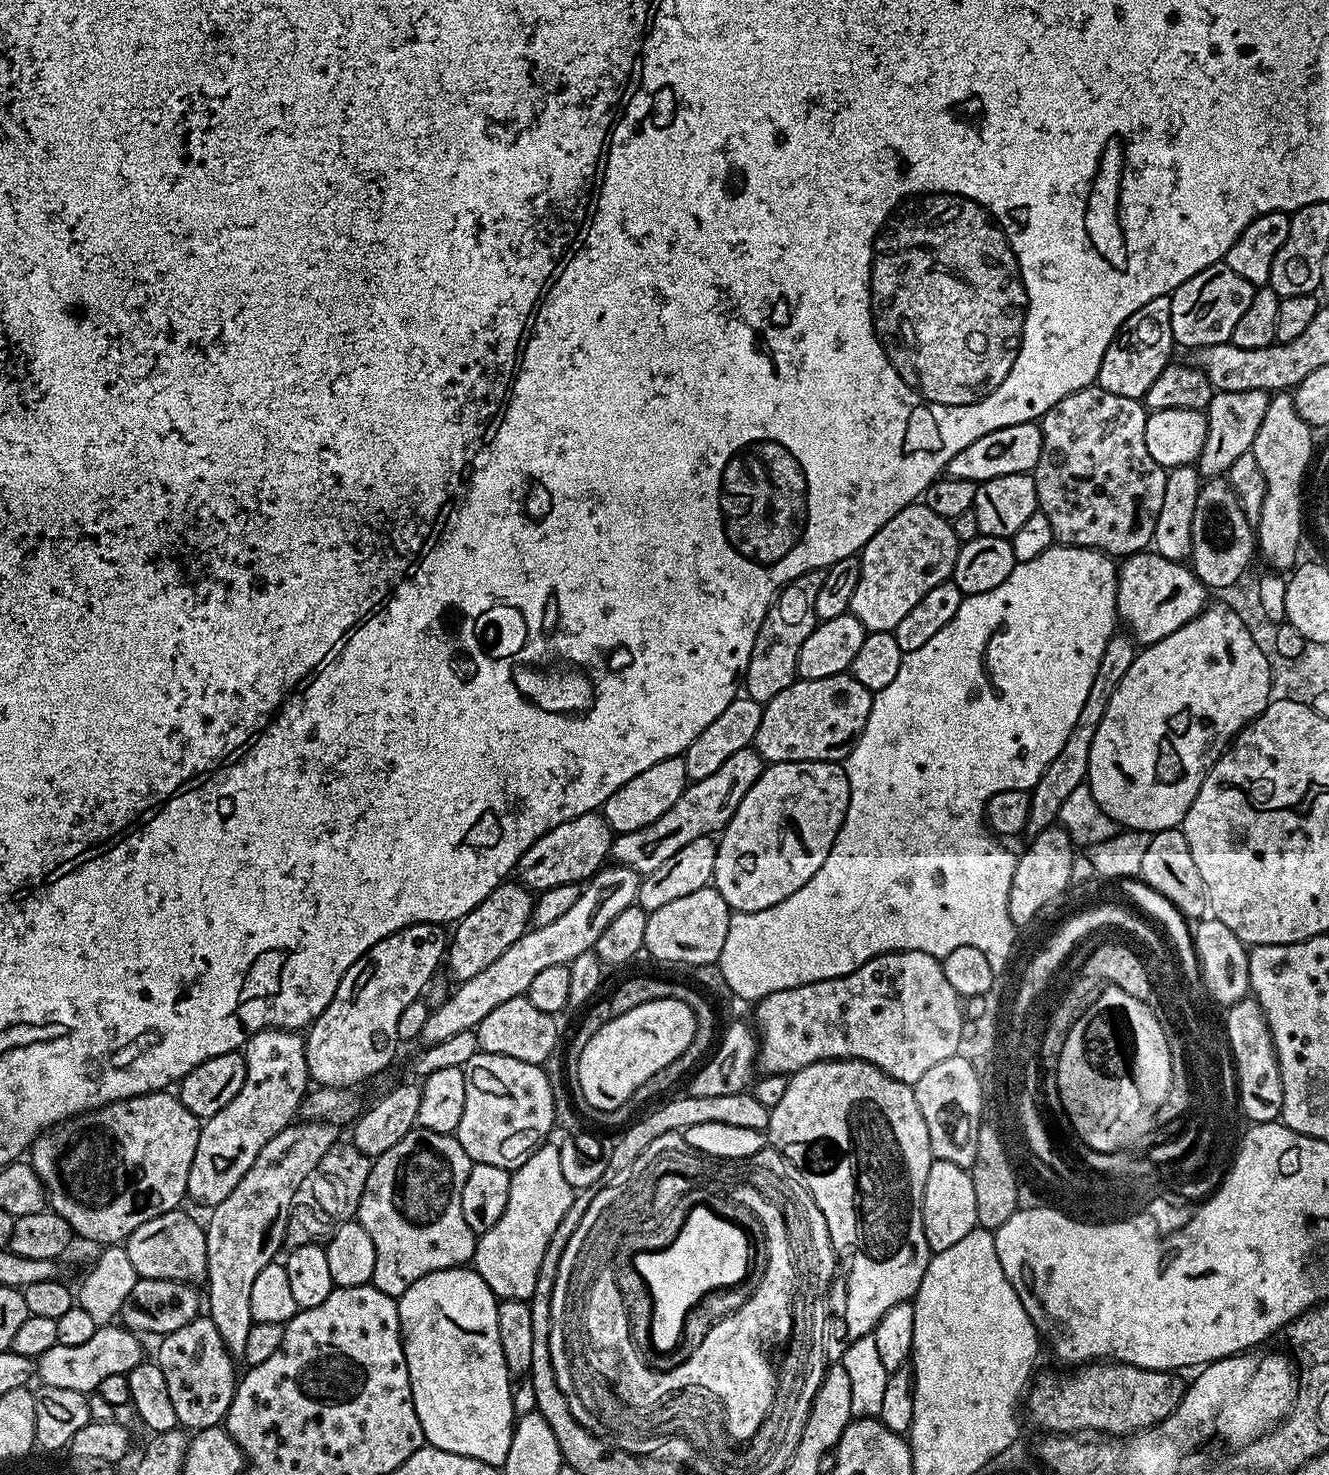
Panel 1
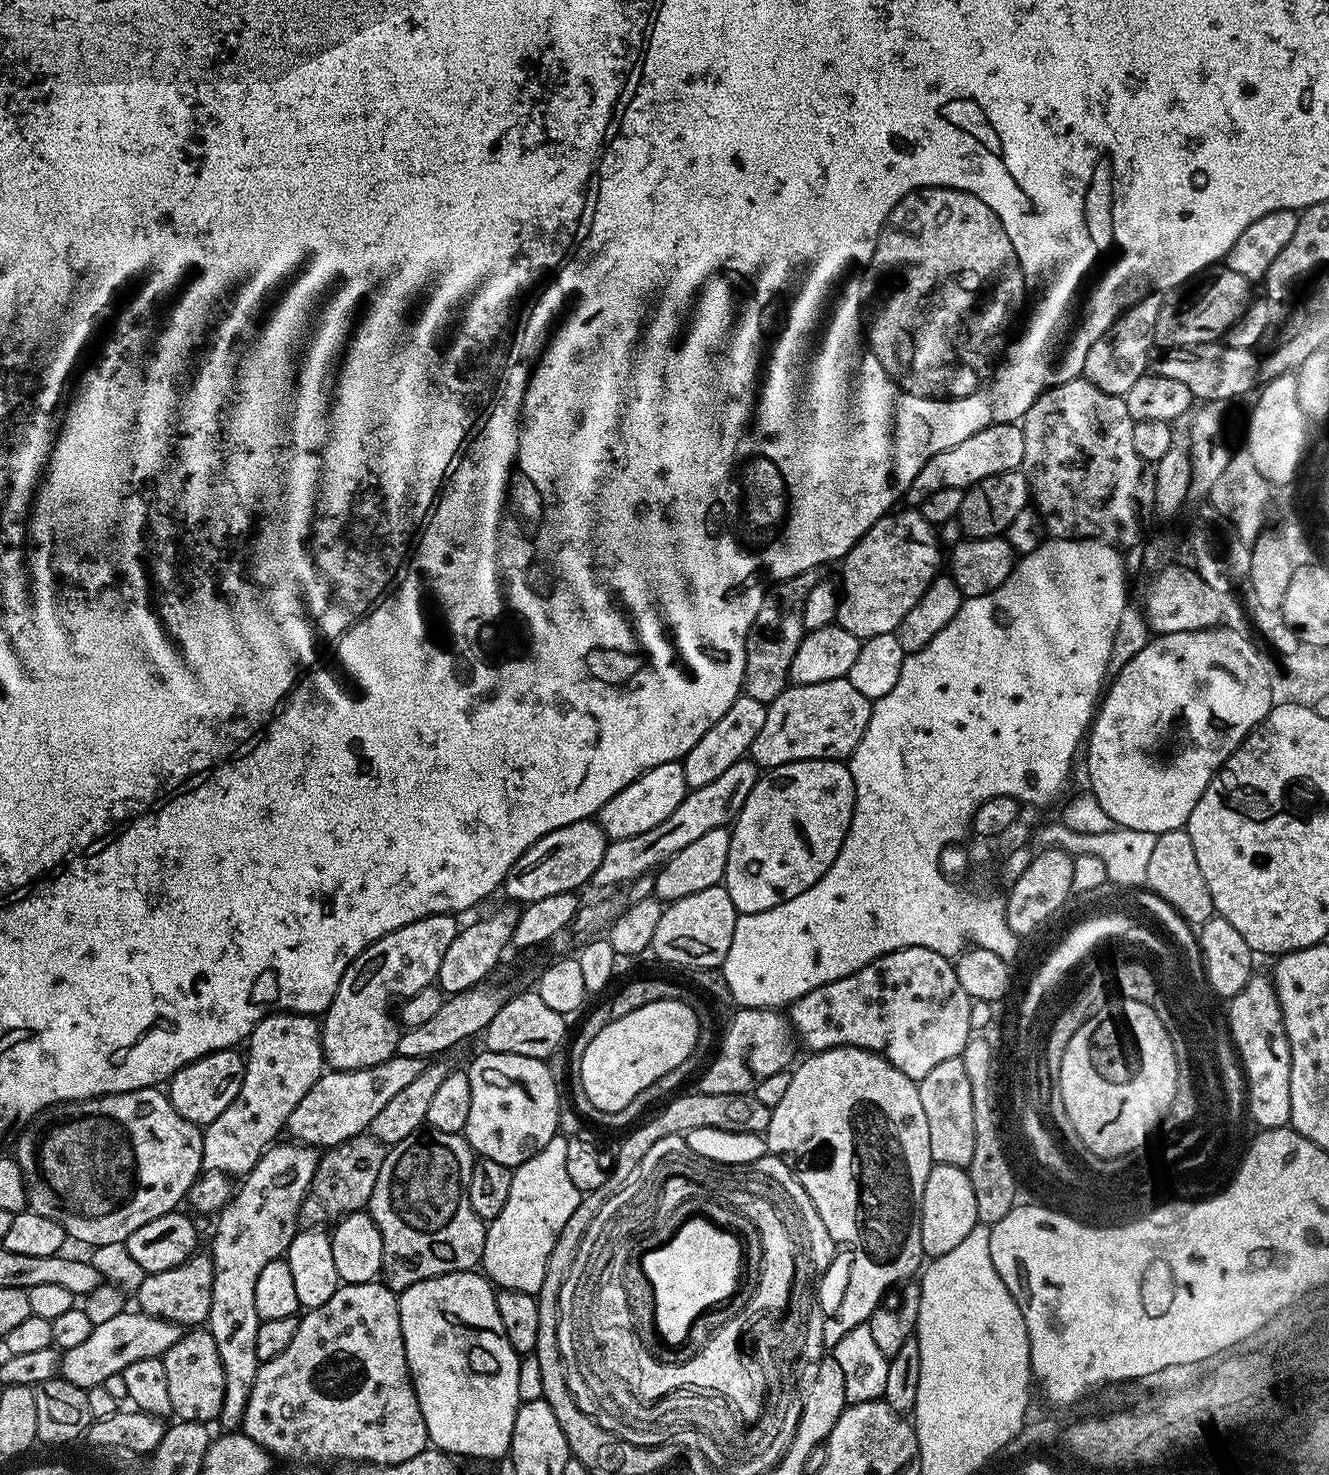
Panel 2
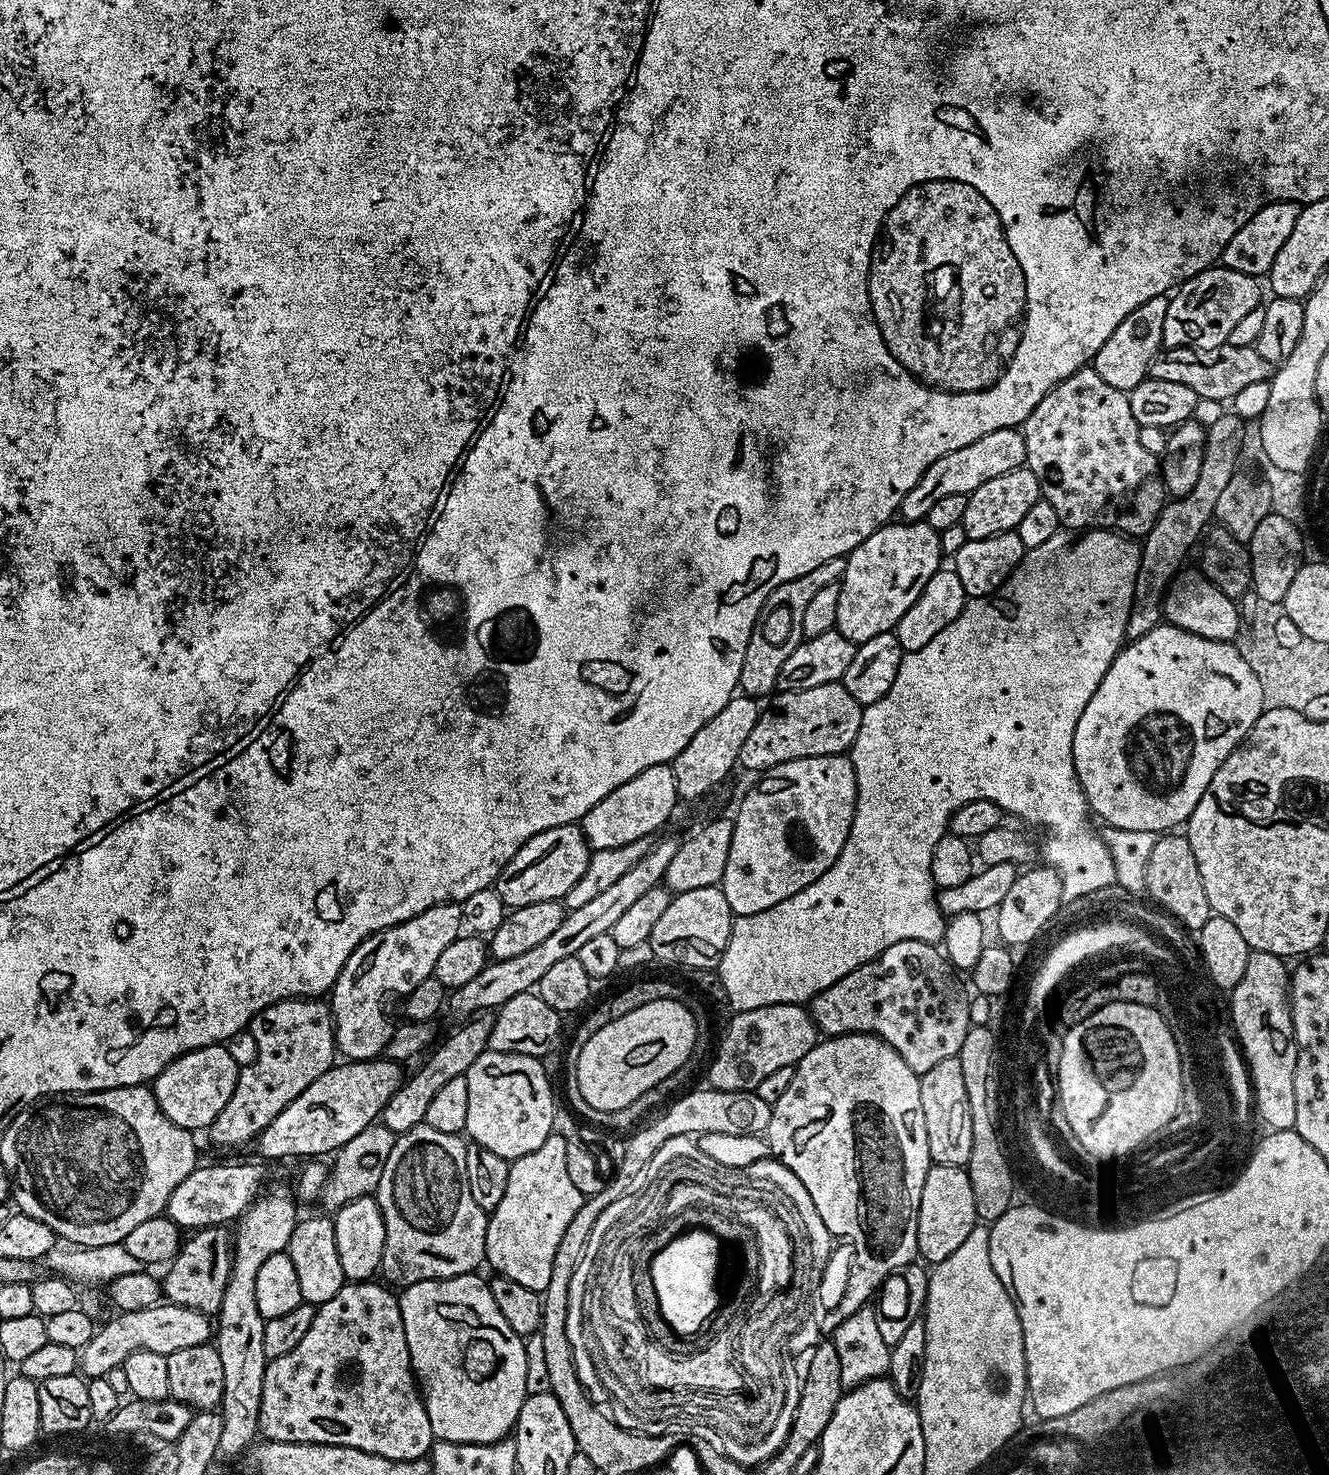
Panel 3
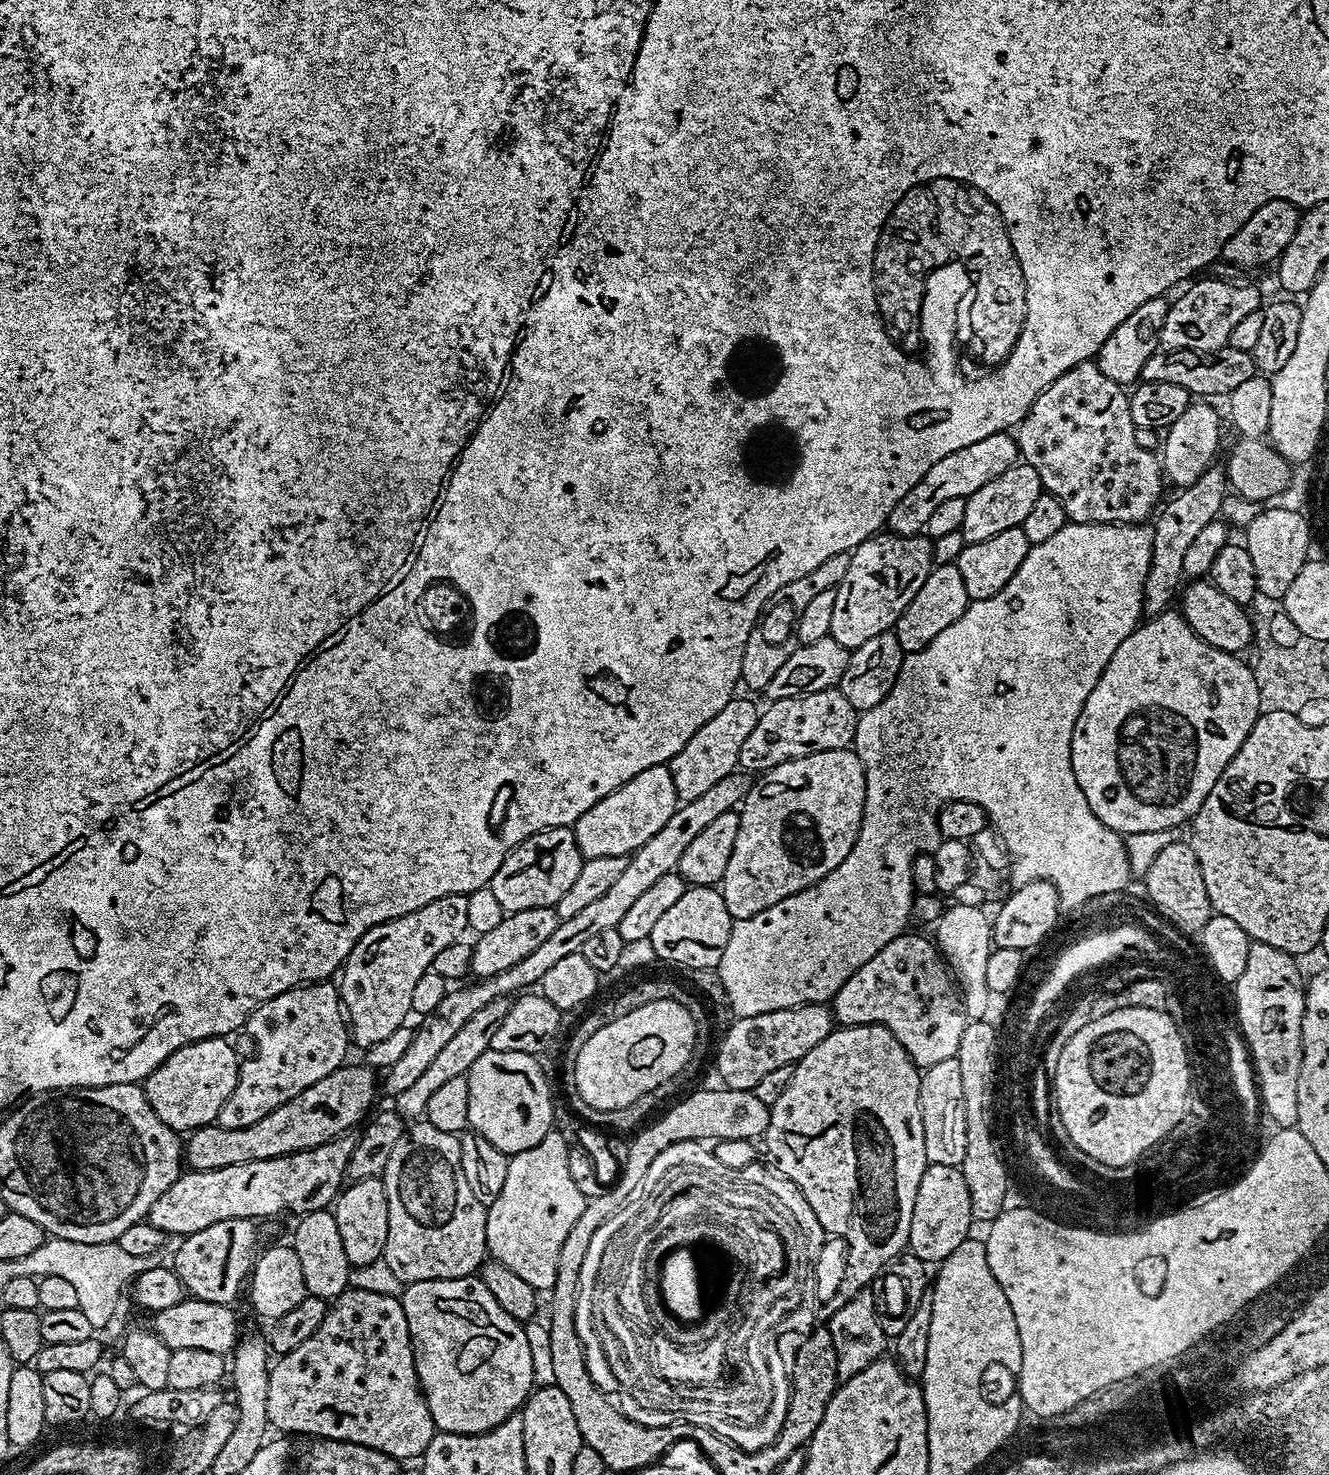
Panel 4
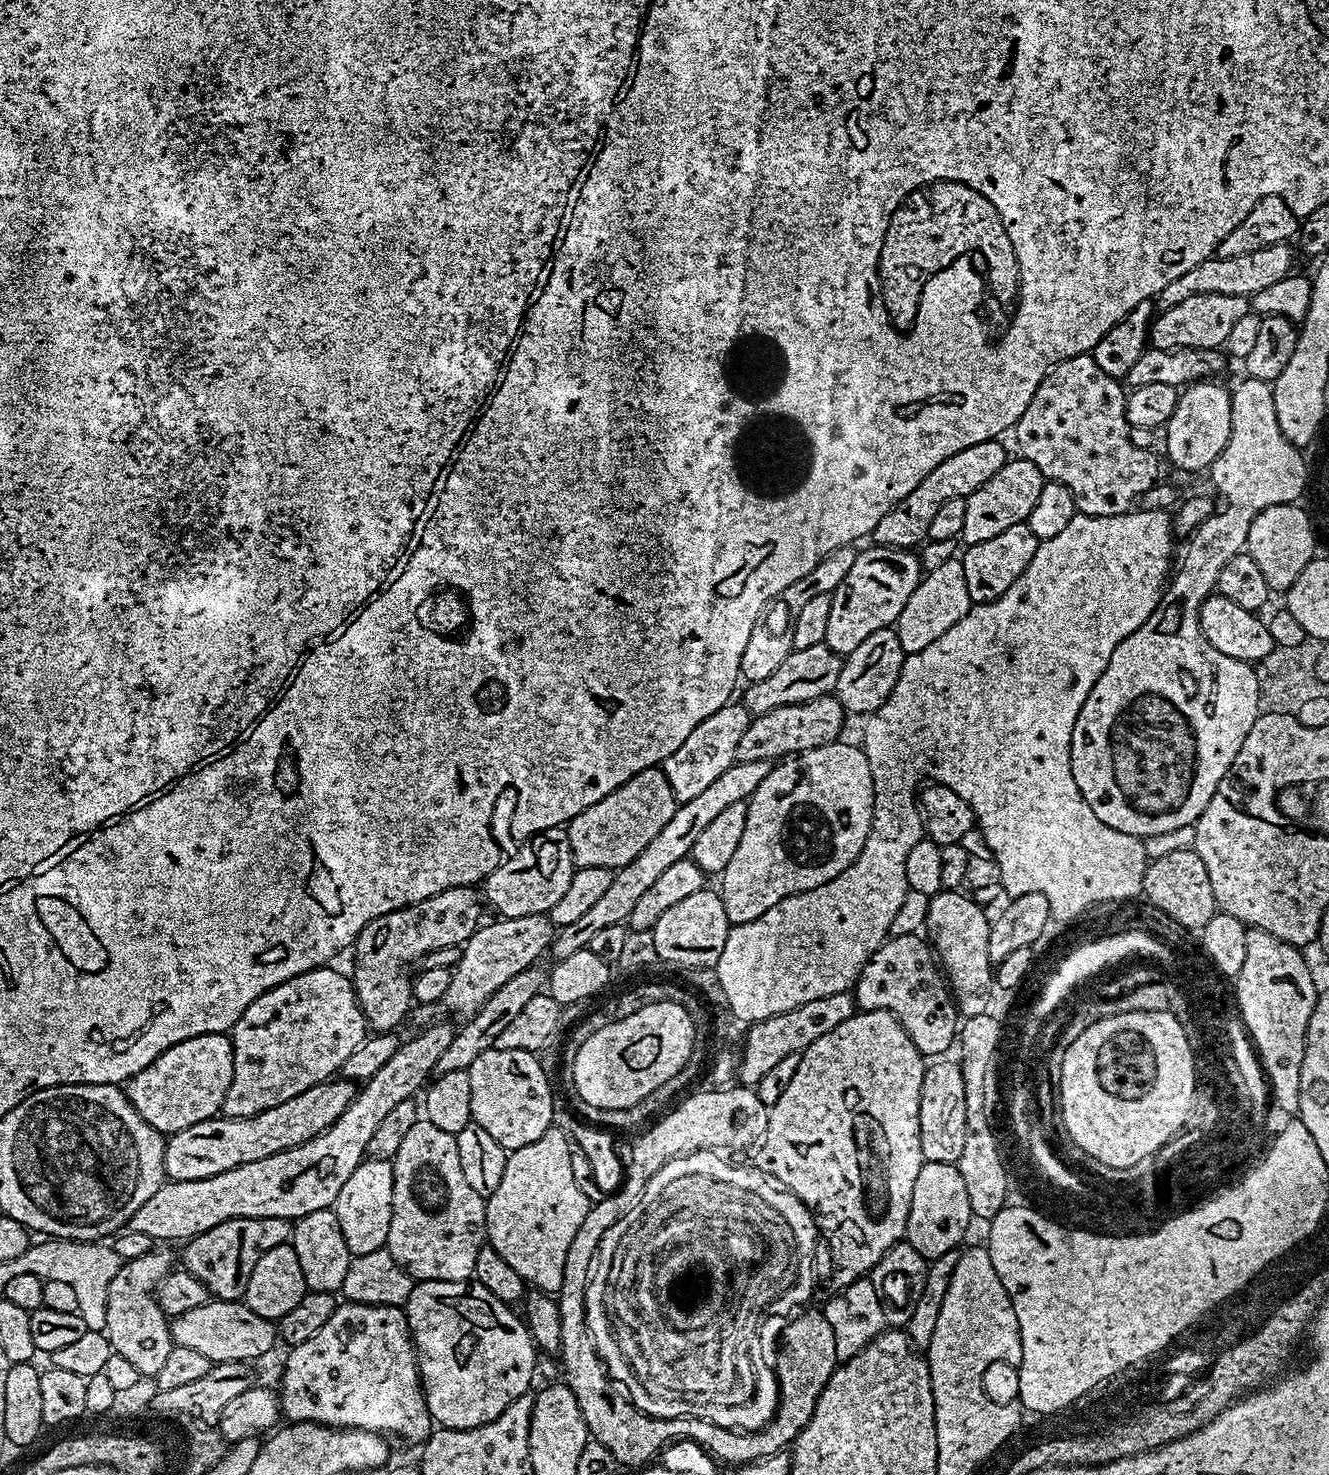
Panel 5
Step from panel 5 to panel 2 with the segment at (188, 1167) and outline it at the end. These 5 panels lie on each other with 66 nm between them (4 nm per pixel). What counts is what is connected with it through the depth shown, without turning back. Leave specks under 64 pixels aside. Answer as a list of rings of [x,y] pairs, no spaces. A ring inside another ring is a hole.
[[[391,1056],[386,1062],[378,1062],[378,1066],[370,1066],[362,1070],[325,1071],[306,1090],[306,1098],[294,1106],[294,1114],[290,1114],[286,1132],[293,1141],[309,1144],[319,1150],[327,1150],[341,1144],[351,1136],[367,1133],[371,1122],[380,1110],[385,1109],[389,1101],[414,1079],[426,1070],[429,1061],[425,1058],[406,1058]]]

